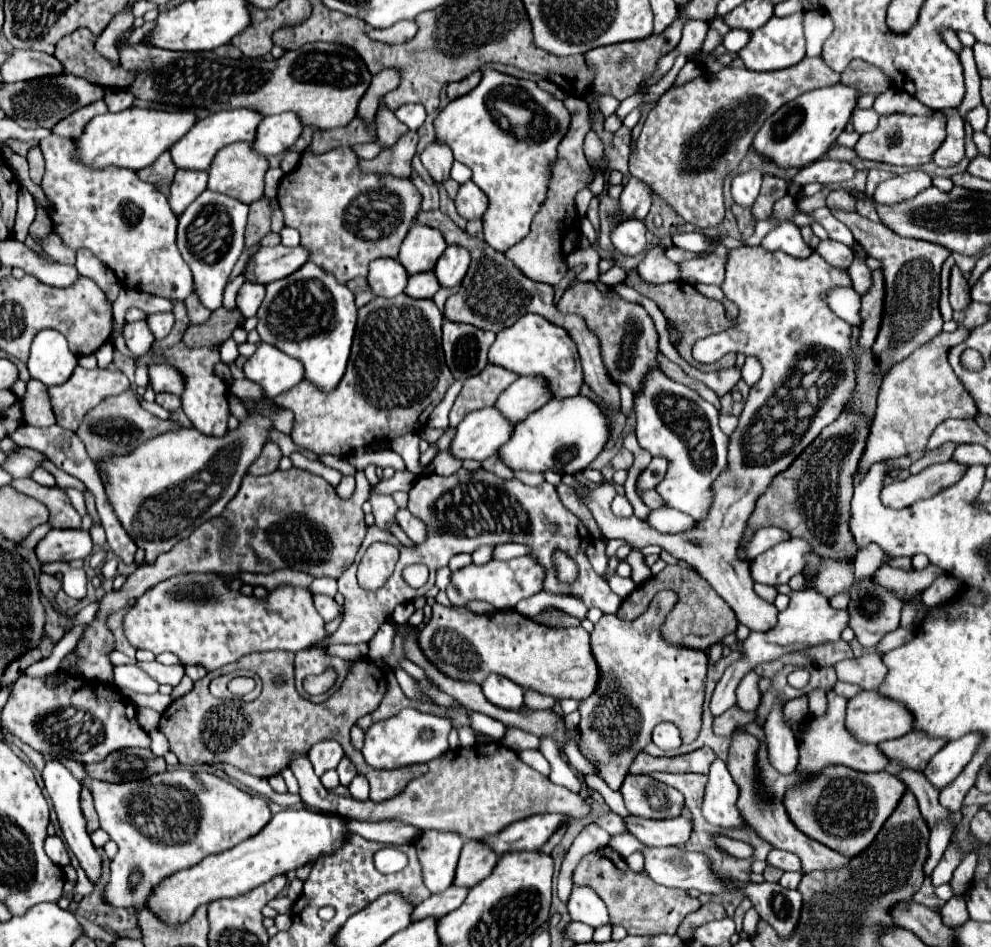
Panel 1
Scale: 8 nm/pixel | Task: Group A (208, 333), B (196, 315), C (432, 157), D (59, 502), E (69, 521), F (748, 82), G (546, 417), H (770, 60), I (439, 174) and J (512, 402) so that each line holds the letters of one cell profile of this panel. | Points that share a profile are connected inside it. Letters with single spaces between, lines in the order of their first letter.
A
B
C I
D E
F
G
H
J

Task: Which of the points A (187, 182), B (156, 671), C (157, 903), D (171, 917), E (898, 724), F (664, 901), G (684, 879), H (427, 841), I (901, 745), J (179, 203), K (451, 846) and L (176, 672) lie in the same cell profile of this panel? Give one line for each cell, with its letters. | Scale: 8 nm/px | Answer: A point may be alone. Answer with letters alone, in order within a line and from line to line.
A J
B L
C D
E
F
G
H K
I

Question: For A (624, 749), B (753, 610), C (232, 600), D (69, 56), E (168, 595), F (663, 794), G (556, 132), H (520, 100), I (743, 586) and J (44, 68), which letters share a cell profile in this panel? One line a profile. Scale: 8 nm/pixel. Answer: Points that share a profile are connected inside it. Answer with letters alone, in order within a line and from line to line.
A
B I
C E
D
F
G H
J

